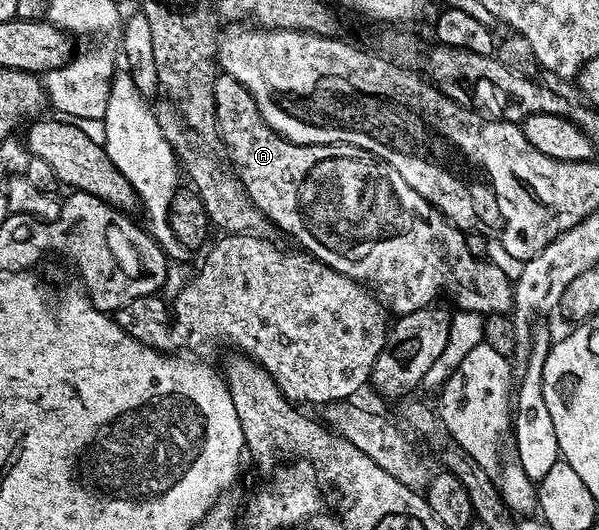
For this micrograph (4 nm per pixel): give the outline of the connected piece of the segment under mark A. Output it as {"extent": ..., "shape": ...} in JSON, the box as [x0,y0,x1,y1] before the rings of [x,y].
{"extent":[214,76,513,317],"shape":[[[231,76],[214,77],[214,98],[218,136],[226,143],[233,171],[250,200],[279,233],[287,232],[295,240],[293,243],[315,260],[365,284],[395,317],[427,308],[439,299],[441,292],[447,292],[454,299],[453,307],[463,312],[509,313],[513,309],[511,277],[506,277],[505,270],[493,264],[493,259],[472,258],[466,233],[420,198],[388,162],[351,144],[297,144],[285,140],[264,122],[252,94]]]}

